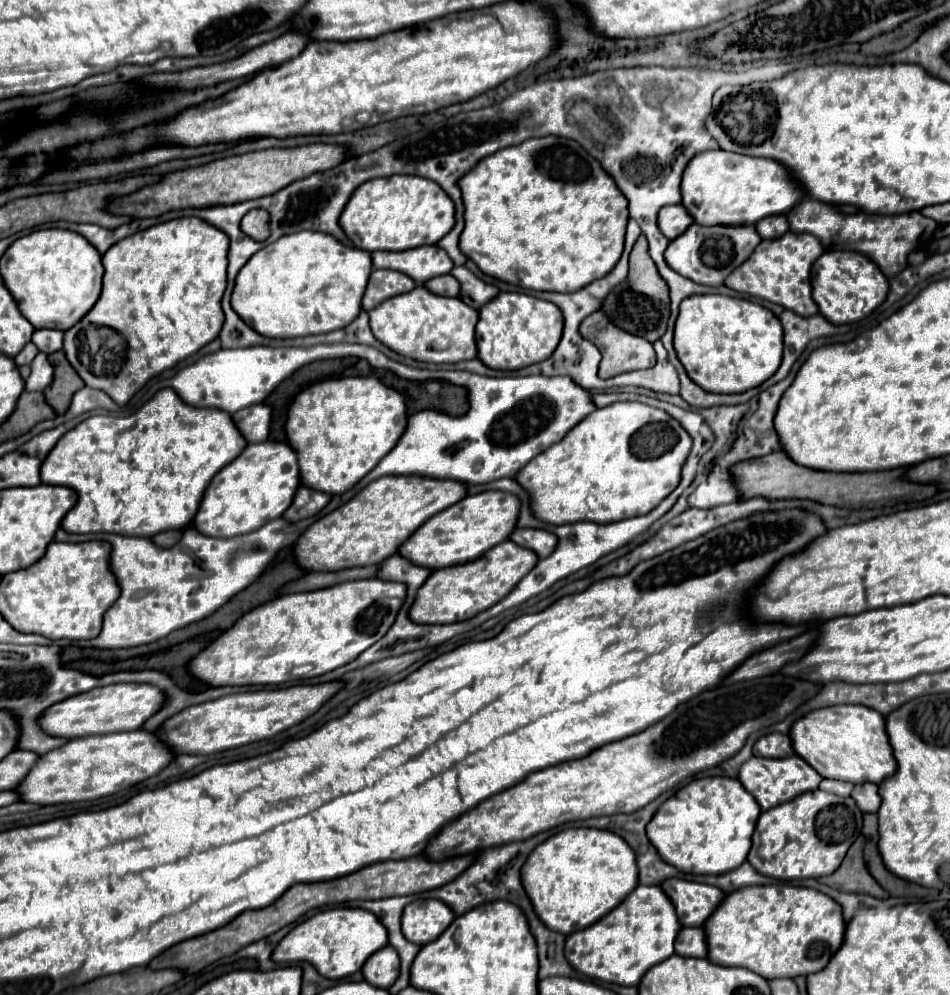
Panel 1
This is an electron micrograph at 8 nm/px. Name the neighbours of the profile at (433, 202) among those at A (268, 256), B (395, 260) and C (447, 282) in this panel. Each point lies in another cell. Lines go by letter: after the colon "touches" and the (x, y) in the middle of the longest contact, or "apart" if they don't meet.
A: touches (362, 249)
B: touches (404, 249)
C: apart

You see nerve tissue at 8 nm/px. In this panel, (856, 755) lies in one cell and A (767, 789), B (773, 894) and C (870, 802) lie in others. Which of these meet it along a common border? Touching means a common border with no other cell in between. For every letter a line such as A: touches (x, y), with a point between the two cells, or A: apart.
A: touches (809, 765)
B: apart
C: touches (866, 781)

